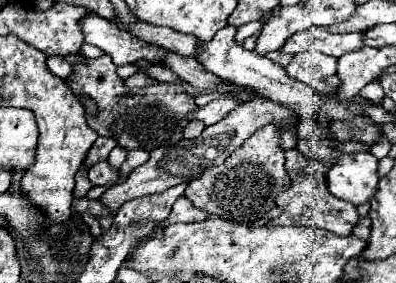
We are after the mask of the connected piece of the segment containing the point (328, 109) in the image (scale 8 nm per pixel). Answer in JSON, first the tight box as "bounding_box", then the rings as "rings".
{"bounding_box":[197,25,377,145],"rings":[[[227,25],[227,27],[223,27],[223,29],[219,29],[215,33],[213,41],[199,41],[199,57],[197,57],[197,61],[207,71],[215,73],[221,79],[235,81],[239,85],[249,85],[249,87],[257,89],[259,93],[263,93],[265,97],[271,97],[273,101],[291,105],[291,109],[295,109],[301,119],[329,117],[331,123],[333,121],[351,121],[353,127],[355,127],[355,141],[363,141],[367,145],[375,143],[375,139],[377,139],[377,125],[375,123],[369,123],[367,119],[351,117],[351,113],[347,111],[347,105],[339,105],[335,101],[327,101],[325,97],[317,95],[309,85],[305,85],[305,83],[301,83],[297,79],[291,79],[281,65],[277,65],[271,59],[261,57],[261,55],[253,53],[253,51],[247,51],[243,45],[239,45],[235,41],[235,33],[237,33],[237,27]]]}

